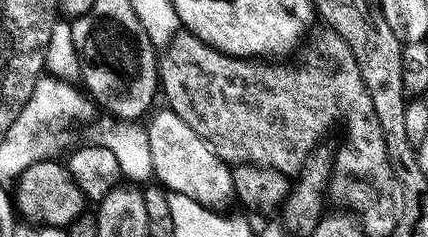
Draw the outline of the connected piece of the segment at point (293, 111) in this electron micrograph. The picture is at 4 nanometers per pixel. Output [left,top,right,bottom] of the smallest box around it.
[158,30,359,176]

